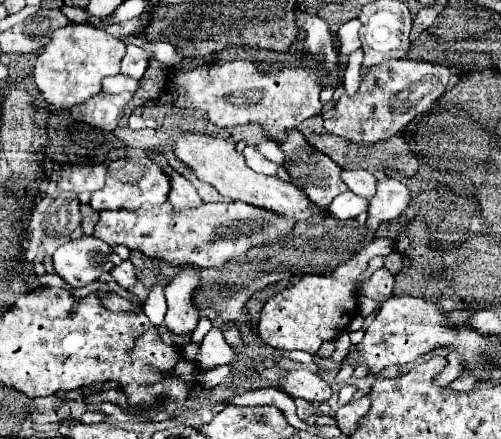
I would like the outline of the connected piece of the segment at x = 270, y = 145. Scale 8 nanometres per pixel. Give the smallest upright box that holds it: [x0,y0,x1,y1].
[256,141,285,165]

